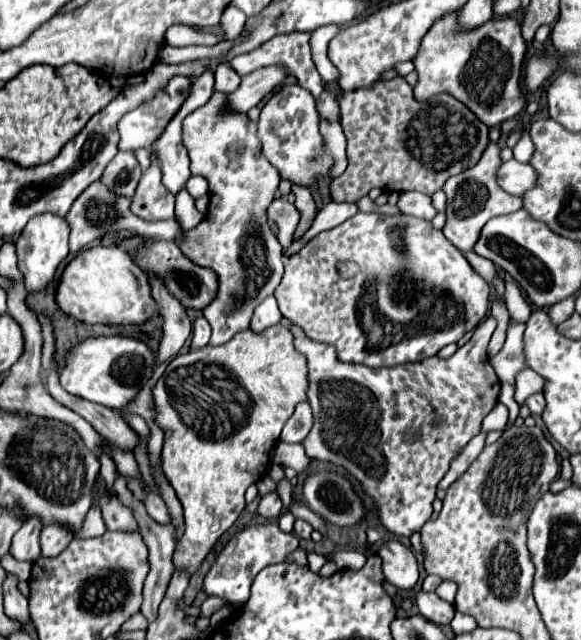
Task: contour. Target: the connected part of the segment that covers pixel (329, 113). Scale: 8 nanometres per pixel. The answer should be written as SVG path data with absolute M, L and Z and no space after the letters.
M323 89L315 103L317 103L317 113L319 113L319 117L321 117L321 119L325 119L325 121L329 121L329 123L333 123L333 121L337 121L337 119L339 119L339 111L337 111L337 97L333 97L333 93L331 93L331 91Z

